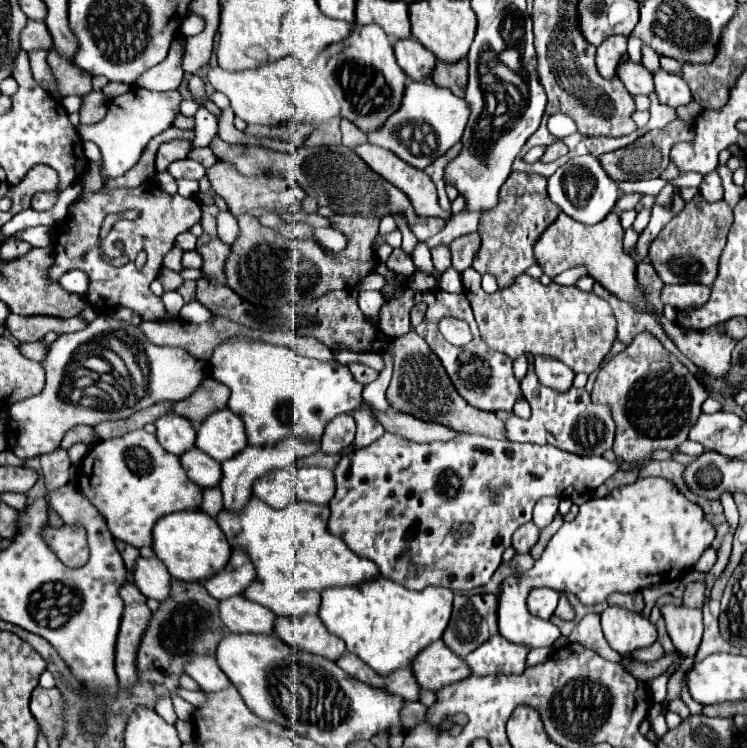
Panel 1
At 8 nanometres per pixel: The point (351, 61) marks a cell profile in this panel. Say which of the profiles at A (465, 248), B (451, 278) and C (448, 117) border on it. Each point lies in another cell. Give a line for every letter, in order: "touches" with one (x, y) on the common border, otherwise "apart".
A: apart
B: apart
C: touches (391, 115)

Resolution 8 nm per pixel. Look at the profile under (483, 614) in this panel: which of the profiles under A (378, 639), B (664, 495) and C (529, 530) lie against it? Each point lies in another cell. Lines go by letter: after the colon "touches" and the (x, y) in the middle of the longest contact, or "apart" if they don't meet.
A: touches (450, 616)
B: touches (497, 613)
C: apart

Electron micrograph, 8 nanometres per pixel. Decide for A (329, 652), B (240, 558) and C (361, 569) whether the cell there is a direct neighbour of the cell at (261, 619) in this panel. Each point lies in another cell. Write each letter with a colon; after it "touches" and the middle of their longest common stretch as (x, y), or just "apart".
A: touches (274, 625)
B: touches (231, 597)
C: touches (260, 604)

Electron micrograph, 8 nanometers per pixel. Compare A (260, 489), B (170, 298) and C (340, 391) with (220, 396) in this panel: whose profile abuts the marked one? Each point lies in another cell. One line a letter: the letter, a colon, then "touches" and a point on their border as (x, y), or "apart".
A: apart
B: apart
C: touches (225, 385)

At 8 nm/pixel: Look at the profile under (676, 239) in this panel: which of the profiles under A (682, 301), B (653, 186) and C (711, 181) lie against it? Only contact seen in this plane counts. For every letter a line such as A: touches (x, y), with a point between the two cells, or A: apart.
A: touches (688, 283)
B: apart
C: touches (708, 199)

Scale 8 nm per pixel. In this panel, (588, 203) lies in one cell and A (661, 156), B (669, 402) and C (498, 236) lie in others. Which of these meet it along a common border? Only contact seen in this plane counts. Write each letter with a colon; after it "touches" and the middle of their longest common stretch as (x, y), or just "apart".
A: touches (606, 171)
B: apart
C: touches (551, 199)

